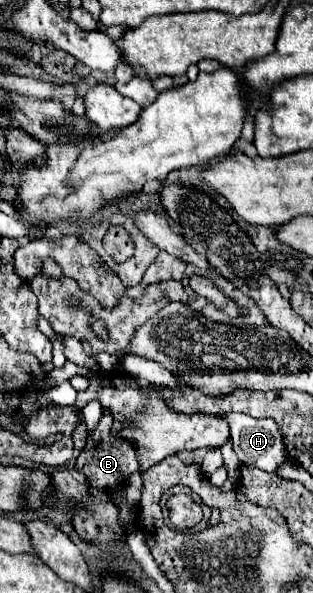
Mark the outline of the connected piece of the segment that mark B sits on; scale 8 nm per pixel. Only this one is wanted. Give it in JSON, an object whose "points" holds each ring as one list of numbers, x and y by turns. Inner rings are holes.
{"points":[[105,413,99,421,99,425,95,427,95,431,91,433,89,441,93,441,91,445,87,445,81,455,77,457,77,465,75,469,85,473,89,483,93,487,99,487,99,489,113,489,115,485,121,485,127,481,127,477,135,471,139,471,139,463,137,463,137,457,135,457,135,449,131,443,127,441,121,441,121,439,115,439,115,431,113,431,113,417,111,413]]}

